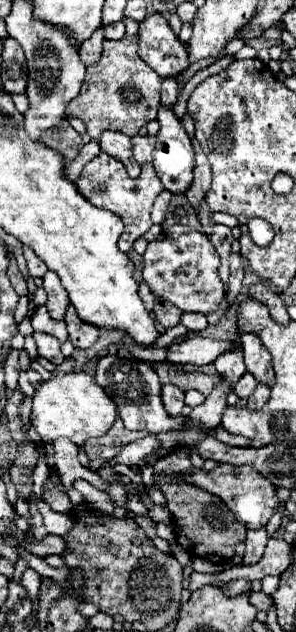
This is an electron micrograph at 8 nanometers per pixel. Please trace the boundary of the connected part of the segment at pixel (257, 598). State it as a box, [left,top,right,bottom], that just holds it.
[250,591,274,611]

